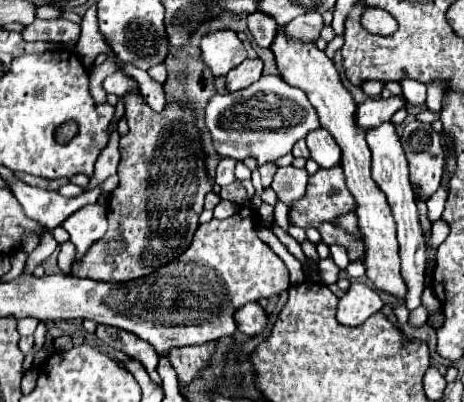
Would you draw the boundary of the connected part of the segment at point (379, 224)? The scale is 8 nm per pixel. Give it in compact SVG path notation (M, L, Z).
M279 27L275 43L271 43L269 49L275 55L281 77L291 87L299 87L307 93L309 101L319 111L323 127L335 137L337 145L341 147L341 153L343 153L341 167L345 171L345 181L347 181L351 195L357 201L357 219L359 219L357 223L359 223L359 233L363 235L365 251L367 251L367 257L365 257L367 277L373 281L373 285L377 289L403 299L407 293L407 287L399 273L399 245L397 245L397 237L395 237L395 219L391 215L387 197L371 179L371 151L365 143L365 133L359 131L359 127L355 123L353 97L339 81L339 73L337 73L335 65L331 63L331 59L323 51L319 51L315 45L287 43L287 35L283 35L283 27Z

